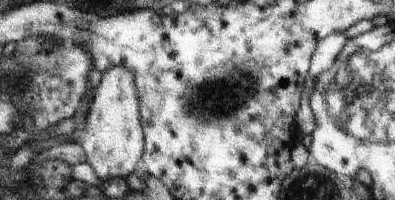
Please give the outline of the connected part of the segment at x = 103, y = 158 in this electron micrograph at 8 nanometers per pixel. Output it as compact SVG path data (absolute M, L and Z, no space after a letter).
M115 66L105 71L90 102L84 128L78 138L86 163L102 182L116 178L127 181L143 161L144 131L139 108L139 93L132 69Z

